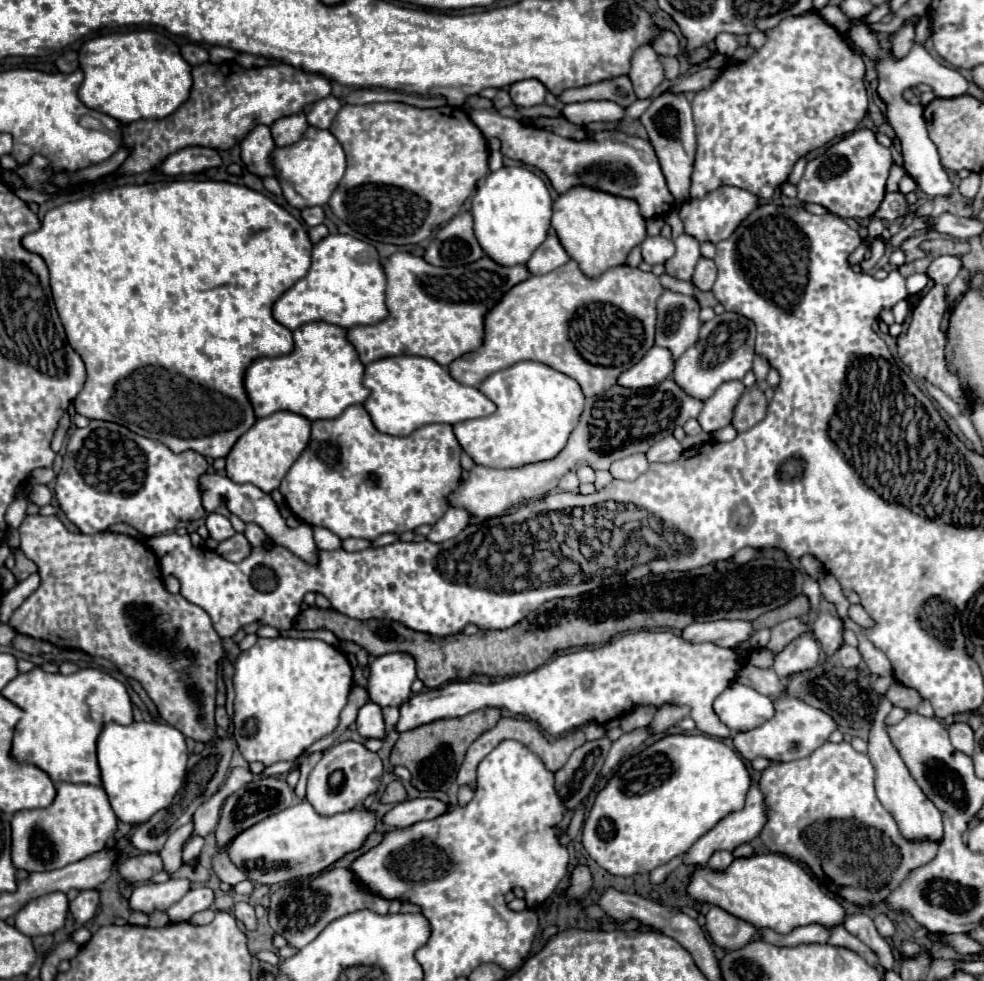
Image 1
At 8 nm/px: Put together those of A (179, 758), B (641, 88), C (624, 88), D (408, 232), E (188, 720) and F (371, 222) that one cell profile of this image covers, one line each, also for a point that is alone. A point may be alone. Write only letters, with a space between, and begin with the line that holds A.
A
B
C
D F
E

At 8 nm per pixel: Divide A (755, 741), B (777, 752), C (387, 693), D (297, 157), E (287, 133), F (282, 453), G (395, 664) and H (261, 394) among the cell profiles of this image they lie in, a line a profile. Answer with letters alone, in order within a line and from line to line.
A B
C G
D
E
F
H

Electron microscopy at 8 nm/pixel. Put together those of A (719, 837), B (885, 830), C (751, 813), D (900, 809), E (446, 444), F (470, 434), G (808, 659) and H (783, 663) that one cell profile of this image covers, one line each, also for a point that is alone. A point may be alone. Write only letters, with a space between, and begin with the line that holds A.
A C
B
D
E
F
G H

